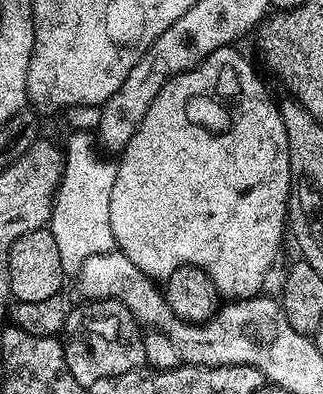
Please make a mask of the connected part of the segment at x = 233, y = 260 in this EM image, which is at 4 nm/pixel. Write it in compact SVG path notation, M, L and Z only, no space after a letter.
M224 46L206 56L193 70L184 70L174 76L154 96L154 104L150 104L150 112L142 120L142 124L134 132L134 136L122 148L124 154L120 158L120 167L114 170L116 179L107 191L108 215L112 238L120 253L127 256L143 274L153 280L167 280L175 270L183 266L202 268L216 285L225 299L251 298L259 295L280 254L280 245L286 242L286 223L288 220L288 197L291 192L290 155L287 152L286 126L282 122L277 99L272 99L270 91L264 87L256 70L232 46Z

